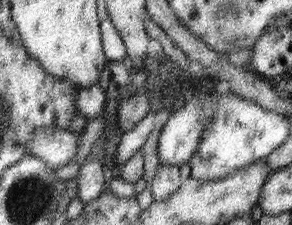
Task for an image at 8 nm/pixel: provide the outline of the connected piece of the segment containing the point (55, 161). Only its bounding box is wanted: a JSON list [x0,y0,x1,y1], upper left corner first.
[29,128,81,168]

